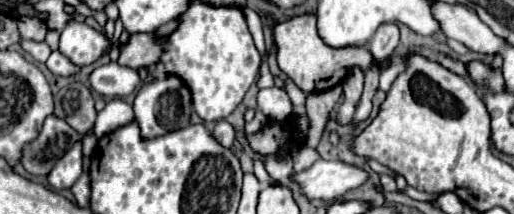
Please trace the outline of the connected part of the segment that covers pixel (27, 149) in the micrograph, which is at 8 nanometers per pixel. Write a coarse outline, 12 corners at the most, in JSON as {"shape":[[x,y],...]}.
{"shape":[[49,115],[41,133],[23,147],[21,165],[47,177],[55,161],[81,139]]}

